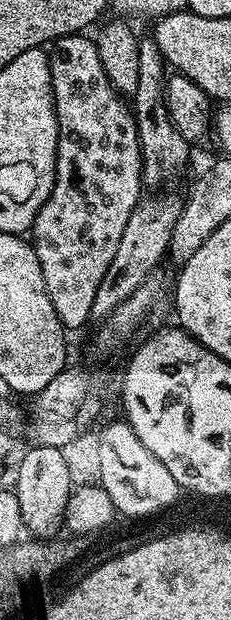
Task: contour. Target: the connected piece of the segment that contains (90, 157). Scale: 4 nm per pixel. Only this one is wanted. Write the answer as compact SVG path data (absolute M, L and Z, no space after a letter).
M78 33L58 39L51 51L49 64L51 65L53 104L57 114L57 172L55 173L55 185L51 197L47 197L47 201L39 209L31 228L31 236L33 235L31 244L34 253L38 255L43 281L46 282L47 296L50 297L51 303L55 307L55 313L58 314L59 321L65 329L81 327L84 323L90 322L89 314L91 313L91 305L95 305L95 293L99 293L99 281L103 281L103 273L107 273L107 265L111 265L111 257L115 257L115 249L119 249L119 237L123 237L123 229L127 226L127 217L131 217L135 205L143 195L141 150L139 149L139 137L137 136L137 126L133 120L133 112L130 104L118 95L116 89L107 81L107 73L99 61L96 42L90 36L88 39L87 36L88 34Z

